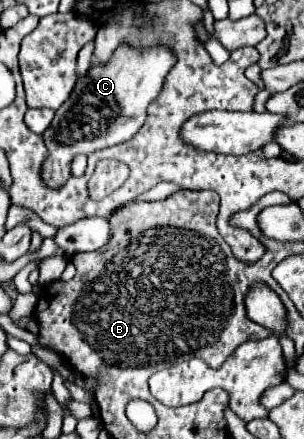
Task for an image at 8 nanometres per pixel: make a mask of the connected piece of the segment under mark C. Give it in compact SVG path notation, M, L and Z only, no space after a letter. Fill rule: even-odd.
M121 45L107 65L93 65L89 73L77 81L71 97L55 111L51 127L43 133L49 151L41 167L45 185L59 189L71 177L71 161L75 155L91 155L99 149L129 141L145 123L147 107L159 95L165 75L173 65L175 55L167 47L137 51L127 45Z

